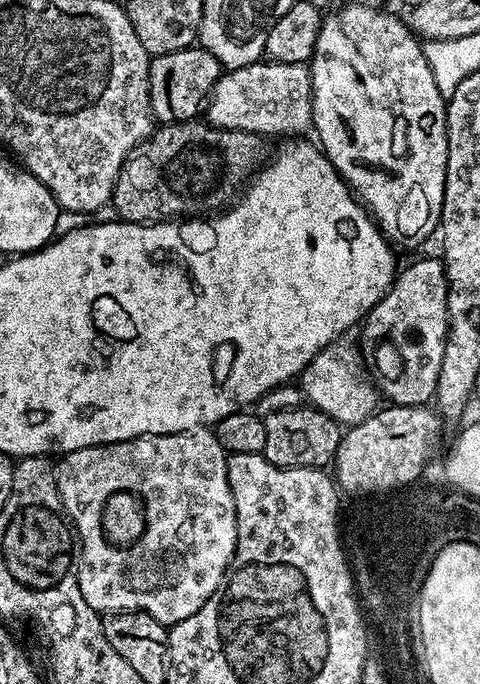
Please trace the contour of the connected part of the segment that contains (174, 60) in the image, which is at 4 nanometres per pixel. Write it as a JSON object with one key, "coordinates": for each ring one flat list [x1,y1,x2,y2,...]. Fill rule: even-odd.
{"coordinates":[[199,46,174,50,174,54,151,57,148,62,148,93,153,117,160,124,185,124,188,120,197,119,220,75,222,75,222,65,218,62,218,58,214,58,214,54]]}

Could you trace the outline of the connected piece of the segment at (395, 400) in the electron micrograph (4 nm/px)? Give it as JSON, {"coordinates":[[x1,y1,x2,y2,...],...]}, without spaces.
{"coordinates":[[443,259,416,260,399,269,392,287,368,311,362,321,365,349,372,348,370,372,385,401,392,404,427,405,436,395,438,370,442,370,442,354,448,341,448,279,444,273]]}

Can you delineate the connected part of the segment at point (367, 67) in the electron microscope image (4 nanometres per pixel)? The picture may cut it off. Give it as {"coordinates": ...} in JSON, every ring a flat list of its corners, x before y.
{"coordinates":[[348,4,345,8,337,7,329,11,320,21,318,42,312,51,310,71,312,73,312,128,320,135,319,147,329,162,336,167,340,177,348,183,349,188,358,197,361,204,368,210,369,216,375,220,381,232,388,237,393,245,401,244,404,248,412,248,420,244,431,232,440,227,442,214,442,198,446,186,446,158,448,157,448,114,446,97,438,90,438,85,431,73,430,64,421,41,407,23,404,24,396,16,383,12,380,8,371,8,368,4]]}

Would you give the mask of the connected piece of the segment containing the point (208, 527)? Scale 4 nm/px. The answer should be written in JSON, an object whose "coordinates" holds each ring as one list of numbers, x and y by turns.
{"coordinates":[[193,428,191,432,175,432,165,436,139,436,117,444,99,444,93,448,65,452,56,464,56,485,58,494,64,503,63,511,71,520,78,537,78,563,80,565,78,586,82,590,82,598,86,598,86,606,90,606,95,612,101,614,145,612,153,616,158,623,171,626,190,618,190,614,197,612,206,602,206,598,210,598,210,594,218,590,236,549,238,530,236,529,234,498,228,481,228,456,218,442,215,431,208,428]]}

